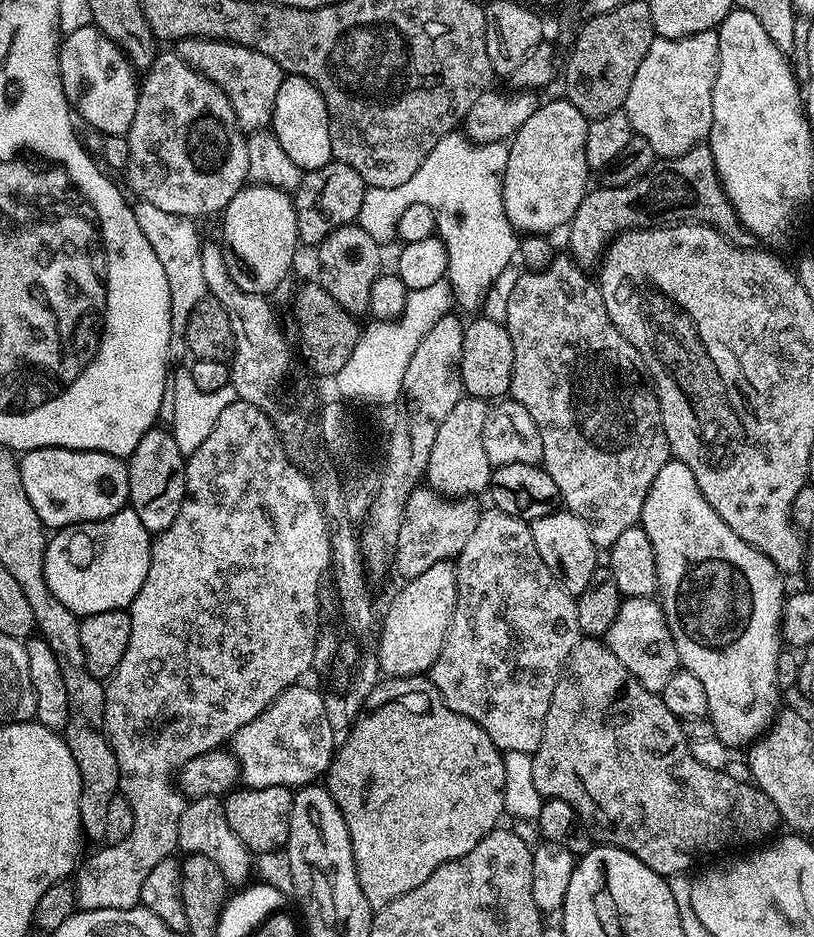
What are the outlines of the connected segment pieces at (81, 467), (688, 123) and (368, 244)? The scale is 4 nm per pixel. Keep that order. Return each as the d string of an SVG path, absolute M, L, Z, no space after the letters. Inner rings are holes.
M35 448L23 453L18 463L22 486L26 486L26 498L30 498L30 506L34 506L45 529L59 530L72 524L110 518L128 504L128 465L121 457L105 452L78 452L74 448Z
M716 30L673 40L657 36L650 42L650 50L646 50L646 58L642 58L642 66L638 66L634 82L630 82L630 94L626 94L622 111L630 118L633 133L646 138L646 142L654 146L657 157L681 156L694 145L707 141L714 114L712 91L718 74L719 61L720 34Z
M353 222L342 226L318 245L320 252L319 287L325 288L334 302L342 306L352 317L360 318L368 312L370 292L374 282L382 274L380 268L381 241L370 238L366 230Z

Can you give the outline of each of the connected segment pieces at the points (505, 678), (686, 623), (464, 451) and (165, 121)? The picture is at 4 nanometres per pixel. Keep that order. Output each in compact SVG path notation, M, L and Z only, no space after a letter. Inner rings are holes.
M481 511L478 527L454 563L456 605L446 642L430 669L432 684L446 706L482 726L501 753L536 752L542 742L554 686L570 650L582 639L575 599L562 590L546 562L542 562L529 521L505 512Z
M668 459L666 466L662 466L662 470L658 470L658 478L654 478L654 482L650 486L650 494L646 494L639 527L646 530L646 538L650 538L650 546L654 546L654 562L658 566L658 603L664 609L664 617L670 626L670 634L674 638L674 646L680 655L683 671L694 674L694 678L698 678L698 682L702 682L702 687L706 689L707 719L712 720L711 731L721 742L727 744L729 749L736 750L739 744L746 746L772 723L778 711L778 705L781 703L779 700L782 692L776 686L774 666L778 666L778 654L782 650L780 612L783 610L786 597L785 577L777 571L774 564L764 554L754 546L747 544L742 538L738 538L738 534L734 534L734 530L730 530L730 526L726 526L726 522L722 522L722 518L718 518L714 506L710 506L710 502L706 502L696 481L696 475L692 473L690 466L686 466L678 459Z
M466 394L458 402L458 406L450 410L446 422L442 422L438 438L434 438L434 446L430 450L430 462L426 473L427 483L437 492L453 498L475 497L476 492L487 493L494 466L490 458L486 458L486 446L482 442L482 434L486 430L489 411L489 401L479 400L477 396Z
M157 51L148 72L139 81L138 106L134 110L134 122L126 133L130 146L130 158L126 175L128 184L137 192L139 199L153 203L159 210L170 214L199 218L223 213L228 203L240 193L248 180L246 146L248 136L236 121L230 98L213 80L207 80L177 56L175 51Z

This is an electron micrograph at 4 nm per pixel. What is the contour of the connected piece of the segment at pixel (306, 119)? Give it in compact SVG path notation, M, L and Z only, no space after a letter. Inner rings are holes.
M285 75L282 86L278 86L278 99L274 102L270 130L285 148L294 166L298 166L304 172L318 170L331 164L334 159L330 146L330 122L326 102L314 86L314 82L306 78Z

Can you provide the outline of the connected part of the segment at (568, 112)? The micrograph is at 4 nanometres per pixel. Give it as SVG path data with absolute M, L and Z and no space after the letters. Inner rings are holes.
M559 98L560 100L552 100L541 103L538 110L534 110L534 114L530 114L530 118L526 118L526 122L522 122L522 126L517 130L515 136L512 137L508 144L508 157L506 158L506 174L504 175L504 185L502 186L502 198L506 206L506 218L510 218L512 227L524 234L552 234L555 228L563 229L565 225L571 221L573 214L578 210L578 206L582 202L585 192L589 191L588 175L590 169L586 162L586 130L588 129L588 117L578 110L578 106L574 106L567 98Z

